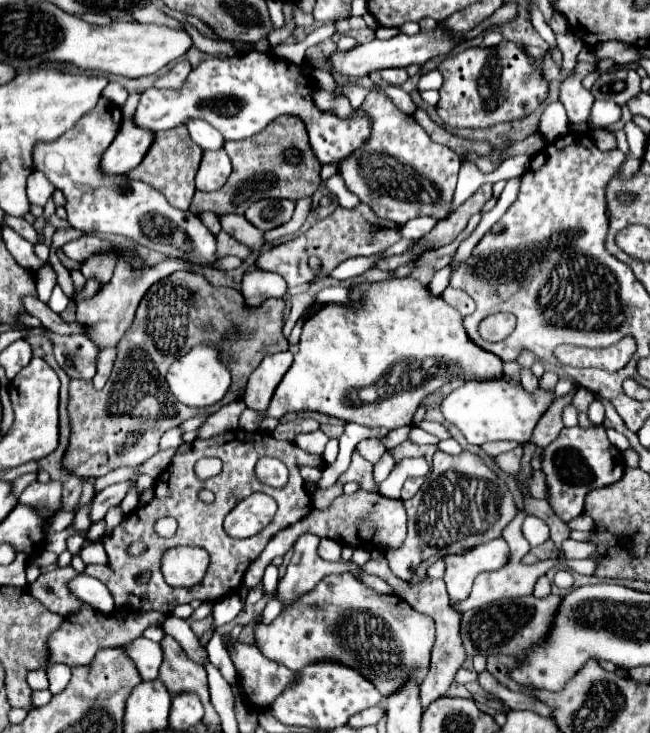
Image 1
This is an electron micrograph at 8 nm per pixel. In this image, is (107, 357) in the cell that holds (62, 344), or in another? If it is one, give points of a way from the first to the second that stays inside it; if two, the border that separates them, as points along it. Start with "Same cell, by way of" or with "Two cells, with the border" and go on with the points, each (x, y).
Two cells, with the border (92, 380), (96, 374), (96, 363), (98, 360), (98, 355), (100, 354), (100, 349)

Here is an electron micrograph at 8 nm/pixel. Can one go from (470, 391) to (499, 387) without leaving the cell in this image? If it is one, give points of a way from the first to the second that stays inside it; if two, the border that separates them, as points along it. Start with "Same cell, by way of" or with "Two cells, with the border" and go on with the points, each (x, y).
Same cell, by way of (485, 396)

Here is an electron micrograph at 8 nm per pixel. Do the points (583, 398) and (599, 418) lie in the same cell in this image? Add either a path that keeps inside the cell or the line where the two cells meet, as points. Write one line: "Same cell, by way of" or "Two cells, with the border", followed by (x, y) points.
Two cells, with the border (592, 425), (592, 422), (589, 422), (587, 410), (589, 409), (589, 404), (591, 404), (591, 402), (593, 402), (593, 400), (597, 398)

